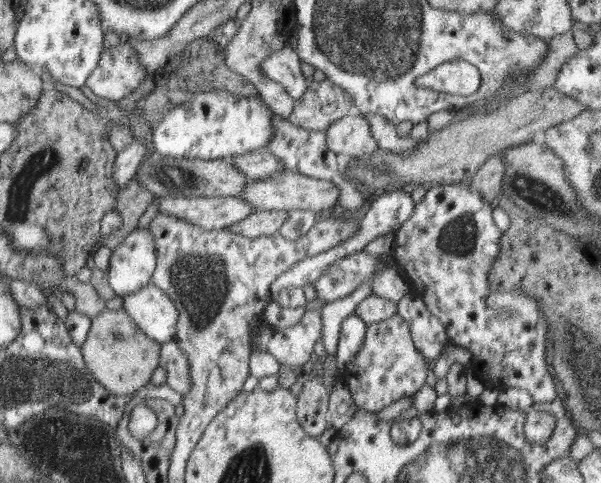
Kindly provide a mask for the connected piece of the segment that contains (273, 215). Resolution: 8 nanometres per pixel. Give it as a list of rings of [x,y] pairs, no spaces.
[[[256,210],[239,223],[231,224],[227,229],[246,237],[276,235],[282,223],[287,219],[287,211]]]

